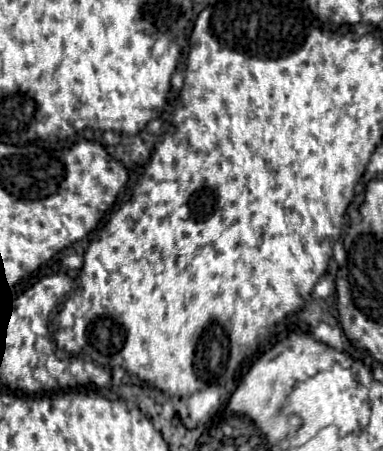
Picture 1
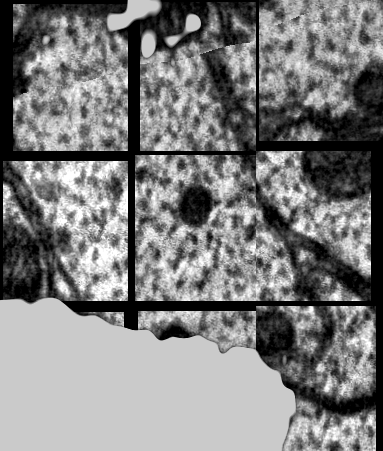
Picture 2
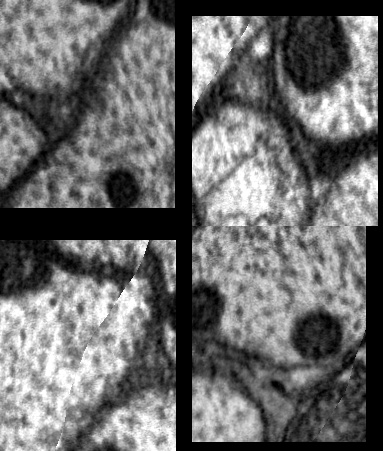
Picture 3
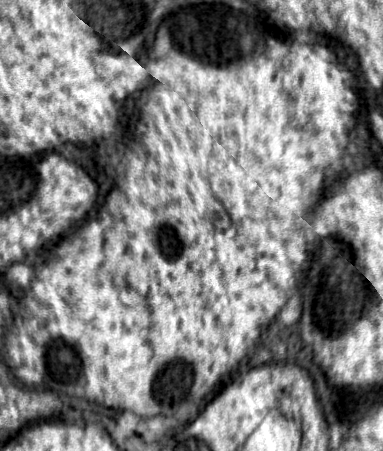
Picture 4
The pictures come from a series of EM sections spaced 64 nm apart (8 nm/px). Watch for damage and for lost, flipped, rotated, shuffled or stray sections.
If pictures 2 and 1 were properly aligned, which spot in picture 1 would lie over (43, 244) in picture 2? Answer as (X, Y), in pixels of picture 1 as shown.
(338, 249)

